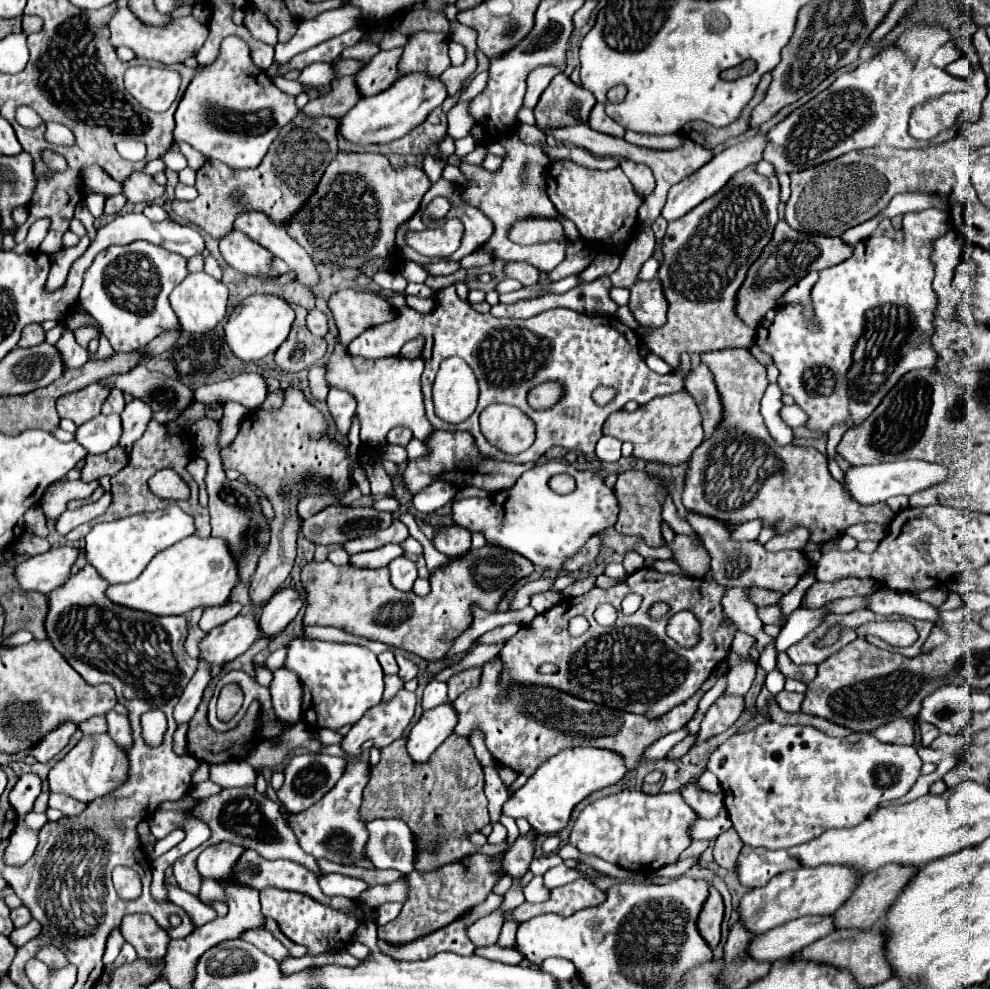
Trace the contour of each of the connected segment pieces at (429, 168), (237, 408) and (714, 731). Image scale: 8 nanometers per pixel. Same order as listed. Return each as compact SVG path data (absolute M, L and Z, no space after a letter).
M425 155L425 157L423 157L423 169L427 171L431 183L435 183L437 179L441 179L441 173L443 173L443 169L445 169L447 165L449 165L447 159L435 159L435 157L431 155Z
M225 403L225 411L223 411L223 435L219 439L221 447L225 447L227 443L231 443L235 439L235 433L239 431L239 421L243 421L243 417L249 413L247 407L239 405L239 403Z
M721 695L705 713L701 721L697 743L727 731L739 719L743 709L745 709L743 695Z

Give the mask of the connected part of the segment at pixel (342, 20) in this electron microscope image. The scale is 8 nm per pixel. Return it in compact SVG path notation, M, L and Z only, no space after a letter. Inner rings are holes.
M343 5L333 11L325 11L315 19L301 21L297 33L287 43L277 43L275 61L287 63L297 53L315 47L332 37L343 34L361 24L361 10L353 5Z

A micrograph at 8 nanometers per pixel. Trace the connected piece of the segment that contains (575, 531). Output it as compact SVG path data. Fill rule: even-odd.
M549 461L547 465L535 465L525 471L521 479L507 491L495 493L489 499L459 499L453 503L453 523L469 531L481 531L491 545L503 545L511 549L537 567L551 567L561 571L561 565L567 557L579 551L583 543L603 531L609 525L615 525L619 505L615 493L605 487L603 477L593 471L575 471L561 461ZM557 473L571 473L577 481L577 487L569 495L557 495L549 487L549 479ZM503 509L503 515L497 511ZM545 535L545 541L541 539ZM541 539L541 541L537 541Z

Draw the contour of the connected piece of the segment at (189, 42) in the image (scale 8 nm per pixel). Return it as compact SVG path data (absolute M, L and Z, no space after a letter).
M119 7L117 13L111 19L111 43L113 47L129 47L135 51L135 55L139 59L153 59L165 65L173 65L173 63L183 63L185 59L189 59L191 55L195 55L203 41L207 37L207 27L193 15L185 15L185 17L171 17L171 21L163 27L155 27L155 25L145 25L141 23L131 9L127 7Z

